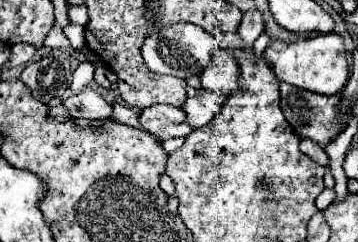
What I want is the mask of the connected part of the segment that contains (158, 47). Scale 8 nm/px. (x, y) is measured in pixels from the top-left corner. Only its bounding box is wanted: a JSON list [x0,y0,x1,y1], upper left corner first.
[142,23,220,79]

